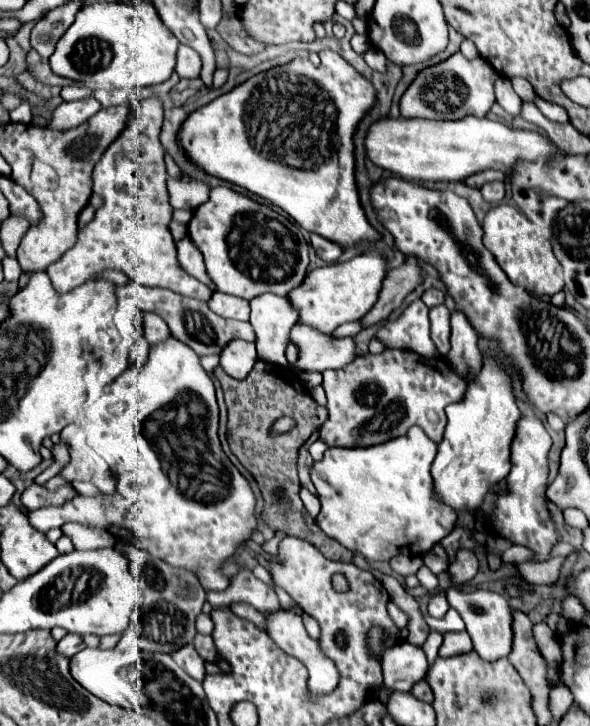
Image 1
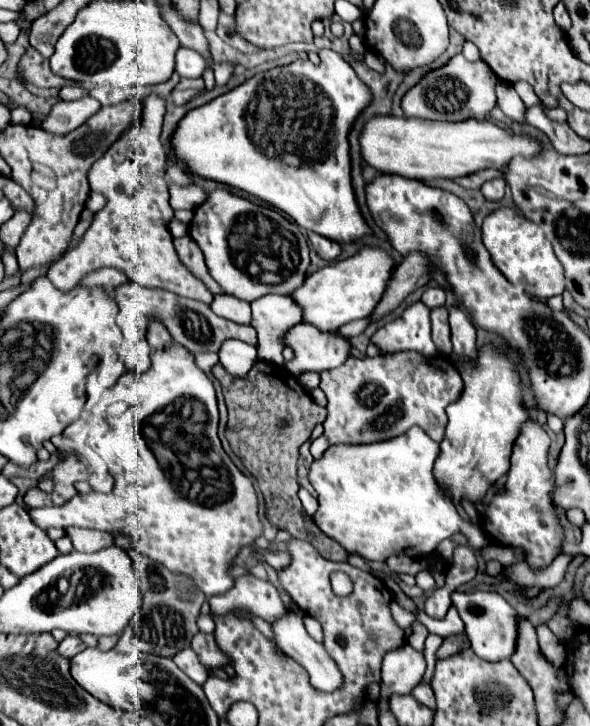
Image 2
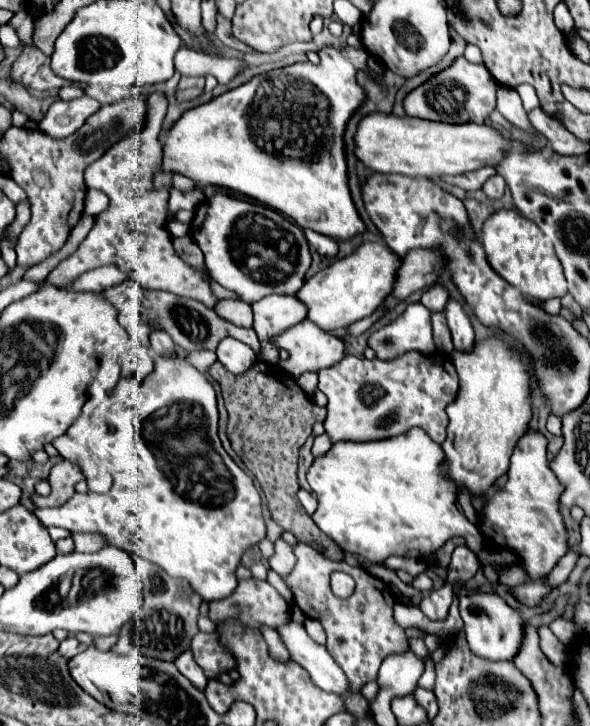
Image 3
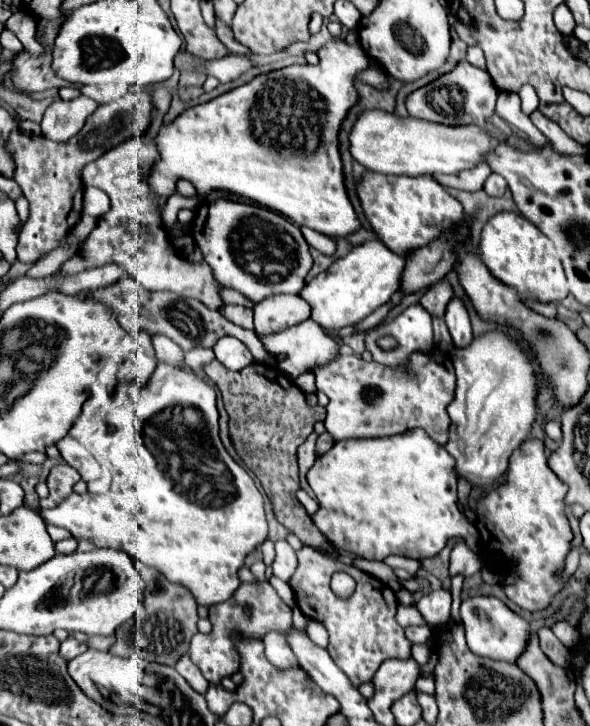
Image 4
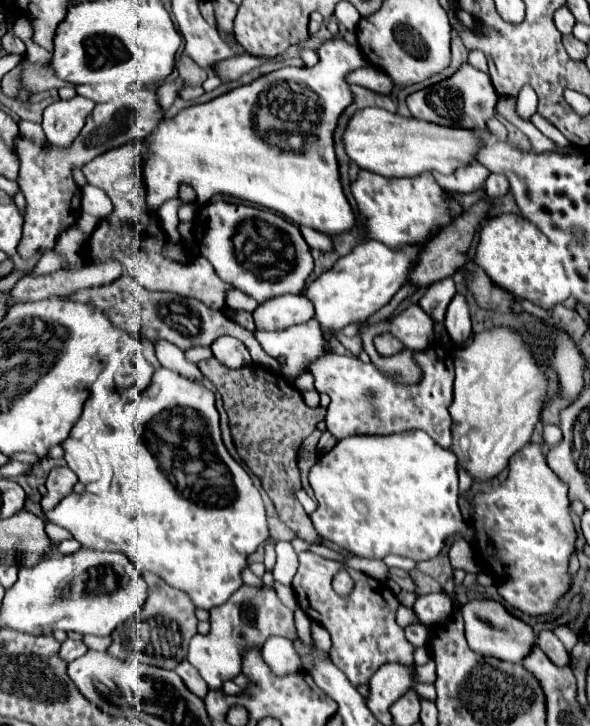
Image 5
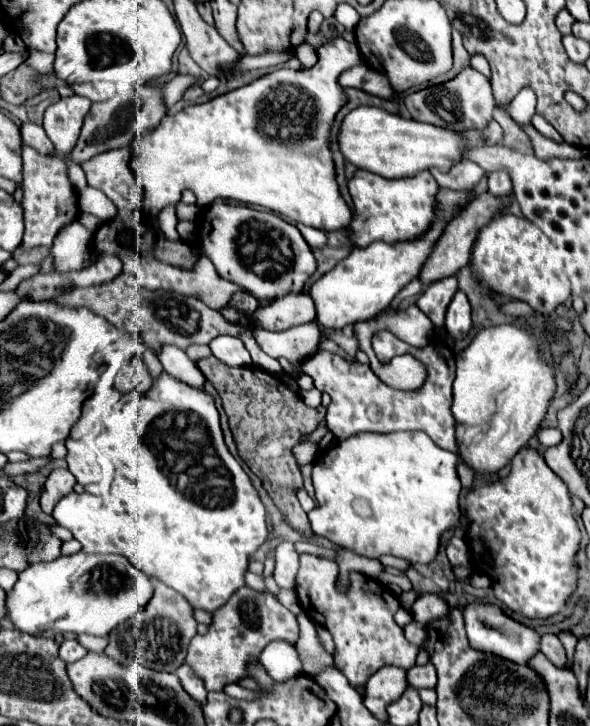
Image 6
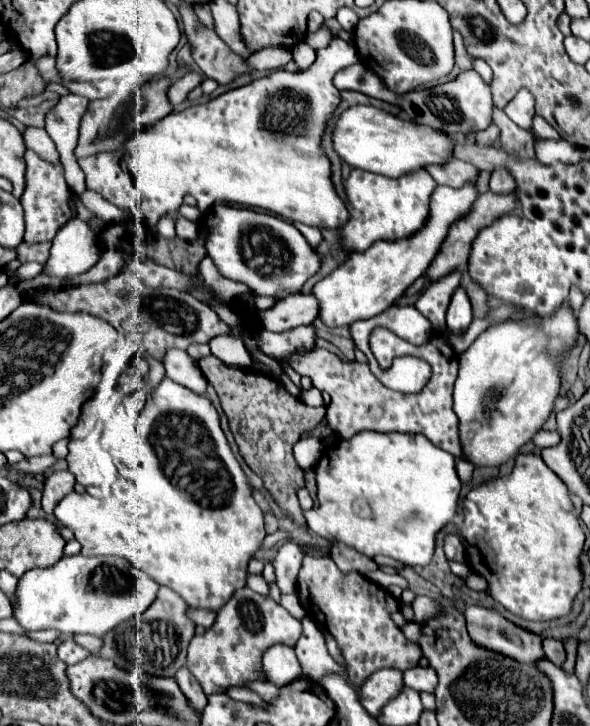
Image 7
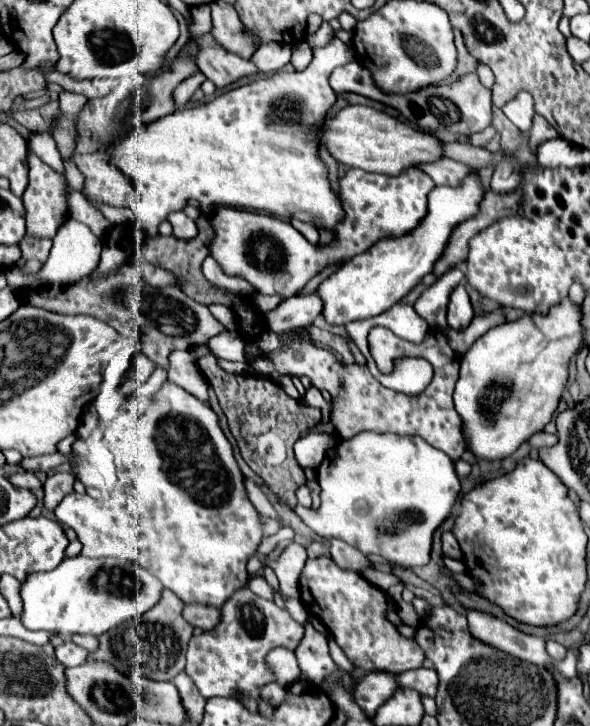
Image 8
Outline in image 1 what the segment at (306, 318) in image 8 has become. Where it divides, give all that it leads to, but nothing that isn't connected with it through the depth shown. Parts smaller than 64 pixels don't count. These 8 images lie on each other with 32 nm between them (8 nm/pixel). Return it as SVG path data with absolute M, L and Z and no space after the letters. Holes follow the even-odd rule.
M262 294L250 302L250 324L256 330L258 358L276 366L286 366L284 350L290 328L298 322L298 312L286 296Z

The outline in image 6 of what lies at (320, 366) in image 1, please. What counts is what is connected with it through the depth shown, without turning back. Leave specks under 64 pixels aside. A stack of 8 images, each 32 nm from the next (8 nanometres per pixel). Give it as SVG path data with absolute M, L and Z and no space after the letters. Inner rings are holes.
M316 322L300 324L300 326L288 328L284 332L270 332L270 330L256 328L254 338L268 356L286 360L296 370L296 366L304 358L312 356L318 350L320 330L318 330Z

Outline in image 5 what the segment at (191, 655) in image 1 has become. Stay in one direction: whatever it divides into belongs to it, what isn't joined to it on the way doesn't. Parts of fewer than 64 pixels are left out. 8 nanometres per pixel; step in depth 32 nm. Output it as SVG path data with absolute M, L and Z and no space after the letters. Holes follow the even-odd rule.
M184 660L184 662L180 662L180 664L176 666L176 674L184 680L186 688L188 688L194 696L200 696L200 698L204 700L204 696L206 696L206 692L208 692L208 686L204 684L204 680L202 680L202 676L196 672L196 668L192 668L192 664L188 664L188 660Z

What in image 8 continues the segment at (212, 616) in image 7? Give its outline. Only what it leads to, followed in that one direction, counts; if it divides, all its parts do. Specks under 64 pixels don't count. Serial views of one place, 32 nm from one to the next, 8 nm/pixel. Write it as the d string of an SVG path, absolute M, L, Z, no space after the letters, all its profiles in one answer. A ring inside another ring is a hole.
M186 604L184 606L184 618L188 618L188 622L194 628L212 630L220 622L220 608L202 606L202 604Z

